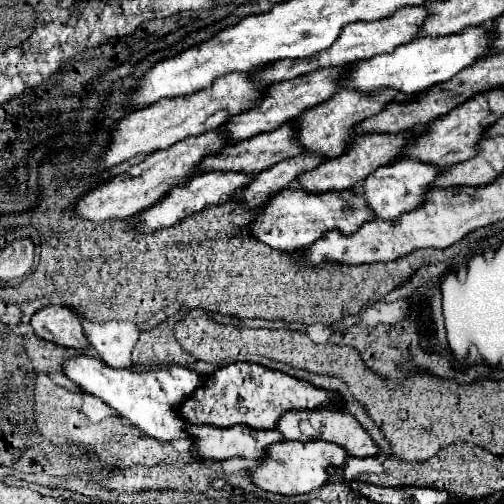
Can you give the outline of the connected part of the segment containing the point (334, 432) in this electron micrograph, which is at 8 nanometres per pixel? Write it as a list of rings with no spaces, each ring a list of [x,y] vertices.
[[[326,407],[324,411],[292,411],[292,415],[284,415],[280,423],[276,425],[278,431],[282,431],[284,439],[290,441],[328,441],[344,447],[354,457],[374,457],[380,453],[380,447],[374,443],[374,439],[368,435],[368,431],[344,409],[336,411]]]

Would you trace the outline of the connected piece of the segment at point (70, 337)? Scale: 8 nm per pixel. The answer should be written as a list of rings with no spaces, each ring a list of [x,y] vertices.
[[[48,305],[38,313],[34,313],[30,323],[36,335],[42,337],[44,341],[52,341],[56,345],[72,347],[72,349],[88,347],[88,339],[84,335],[80,317],[70,307]]]

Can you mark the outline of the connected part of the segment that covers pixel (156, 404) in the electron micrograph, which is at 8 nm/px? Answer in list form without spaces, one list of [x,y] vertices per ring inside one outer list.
[[[76,357],[66,361],[66,375],[86,393],[100,397],[112,409],[116,409],[124,419],[132,421],[138,429],[158,441],[172,441],[178,437],[188,437],[188,421],[178,413],[180,405],[204,385],[204,377],[186,367],[158,367],[158,369],[114,369],[106,363],[90,357]]]

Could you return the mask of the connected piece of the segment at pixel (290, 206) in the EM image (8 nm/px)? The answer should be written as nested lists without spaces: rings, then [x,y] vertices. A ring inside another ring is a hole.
[[[288,187],[280,191],[280,195],[272,195],[272,203],[266,203],[256,221],[250,227],[250,233],[254,233],[262,243],[274,247],[274,249],[304,249],[316,243],[320,237],[324,237],[326,231],[340,231],[342,235],[352,235],[362,227],[366,221],[372,221],[376,215],[364,201],[364,197],[348,191],[336,193],[308,193],[302,187]]]

